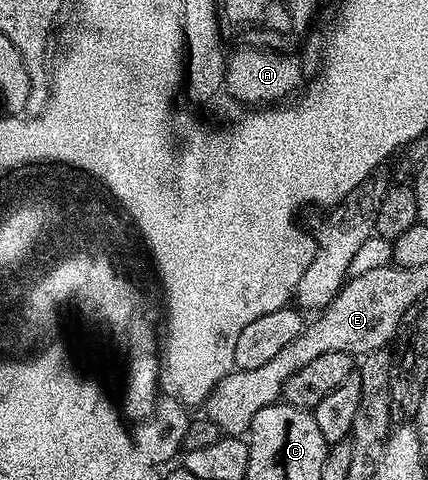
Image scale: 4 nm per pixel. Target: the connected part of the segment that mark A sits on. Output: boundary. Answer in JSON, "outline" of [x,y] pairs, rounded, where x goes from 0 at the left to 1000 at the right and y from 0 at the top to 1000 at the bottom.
{"outline":[[[617,54],[612,71],[598,71],[579,88],[598,88],[598,104],[568,104],[563,115],[544,115],[530,123],[526,190],[537,190],[542,206],[558,208],[565,217],[584,217],[575,221],[640,221],[685,202],[708,181],[706,133],[696,125],[678,127],[673,79],[640,75],[640,63]]]}

